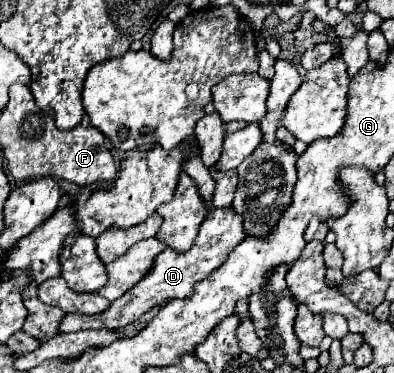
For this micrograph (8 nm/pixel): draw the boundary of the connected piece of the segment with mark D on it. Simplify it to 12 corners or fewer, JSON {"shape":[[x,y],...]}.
{"shape":[[214,210],[188,252],[152,272],[96,316],[64,314],[58,334],[116,330],[192,296],[244,240],[242,216]]}

